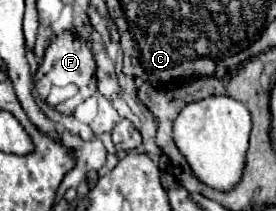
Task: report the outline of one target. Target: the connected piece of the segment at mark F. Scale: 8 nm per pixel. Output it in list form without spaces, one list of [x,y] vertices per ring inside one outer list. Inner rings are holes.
[[[62,33],[62,35],[54,37],[50,47],[46,49],[44,61],[38,67],[38,73],[34,75],[34,87],[36,87],[38,95],[42,99],[46,99],[54,83],[74,83],[78,87],[78,93],[70,101],[56,107],[56,111],[60,111],[64,115],[72,115],[74,109],[82,101],[86,101],[88,97],[92,97],[96,93],[96,75],[94,73],[96,73],[96,63],[94,63],[94,57],[92,57],[92,51],[90,51],[88,43],[84,39],[80,39],[80,37],[74,37],[72,33]]]

